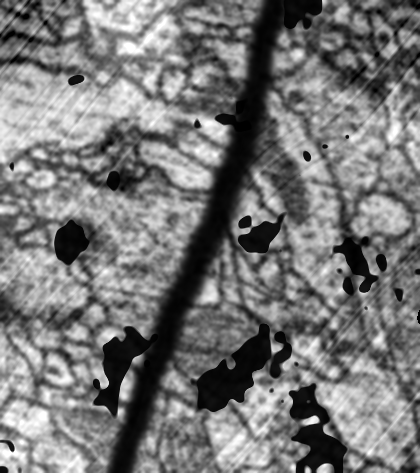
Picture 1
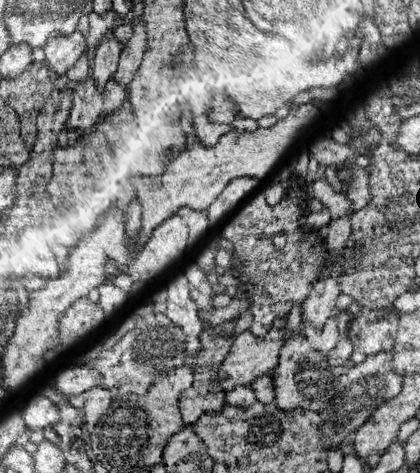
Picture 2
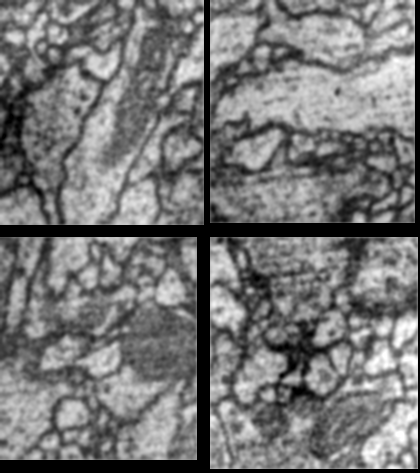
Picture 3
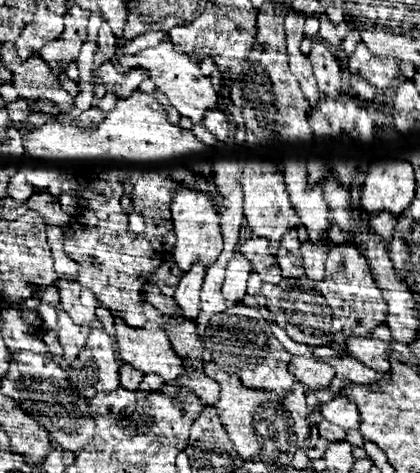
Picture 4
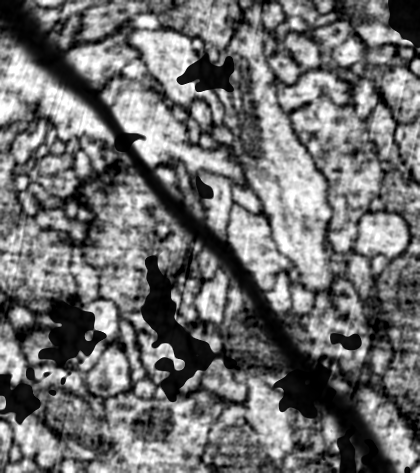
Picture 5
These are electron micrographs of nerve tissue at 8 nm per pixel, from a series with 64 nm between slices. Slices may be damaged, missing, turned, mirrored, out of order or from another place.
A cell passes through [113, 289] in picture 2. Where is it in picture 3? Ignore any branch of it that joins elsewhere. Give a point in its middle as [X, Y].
[89, 278]

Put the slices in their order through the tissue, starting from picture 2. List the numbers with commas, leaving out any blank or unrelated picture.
2, 4, 5, 3, 1

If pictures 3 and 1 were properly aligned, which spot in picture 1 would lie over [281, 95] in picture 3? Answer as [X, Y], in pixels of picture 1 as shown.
[148, 114]

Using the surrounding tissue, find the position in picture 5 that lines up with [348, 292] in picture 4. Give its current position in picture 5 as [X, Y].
[334, 323]

